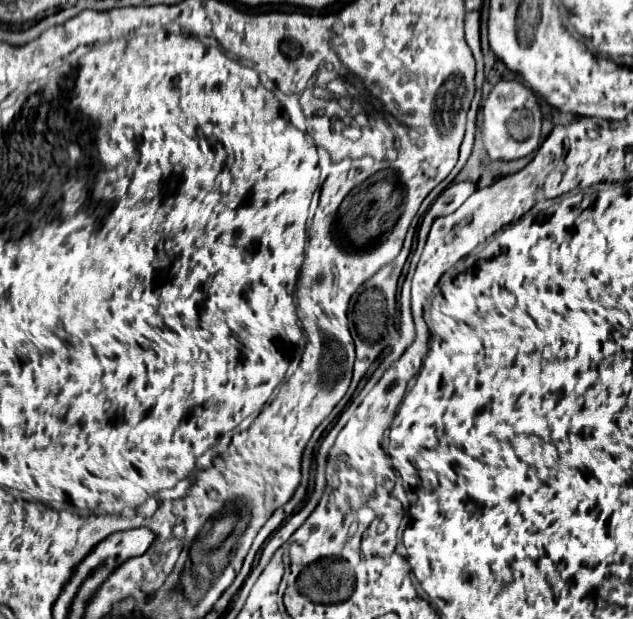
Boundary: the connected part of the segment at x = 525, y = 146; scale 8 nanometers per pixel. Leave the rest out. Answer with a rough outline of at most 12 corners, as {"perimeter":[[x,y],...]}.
{"perimeter":[[499,82],[481,108],[489,160],[539,146],[537,96]]}

